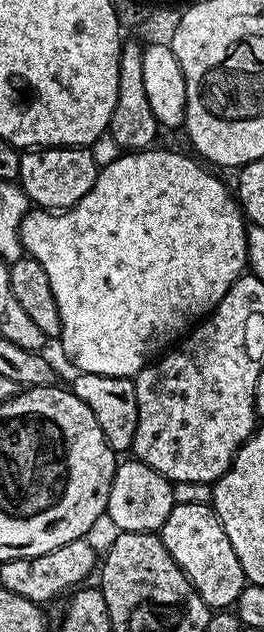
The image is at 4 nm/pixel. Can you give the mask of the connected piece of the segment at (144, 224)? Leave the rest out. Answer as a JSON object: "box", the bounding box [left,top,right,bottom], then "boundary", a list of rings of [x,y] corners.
{"box":[21,150,247,377],"boundary":[[[133,150],[121,155],[117,161],[111,162],[98,171],[95,186],[91,186],[91,190],[87,190],[87,194],[83,194],[83,198],[79,198],[75,206],[64,210],[34,207],[21,223],[21,247],[31,259],[39,262],[39,266],[43,266],[43,271],[47,273],[47,282],[51,282],[51,294],[55,294],[55,306],[59,306],[61,323],[59,343],[65,351],[66,358],[77,367],[78,373],[136,377],[137,373],[142,372],[154,357],[164,353],[174,341],[184,337],[194,325],[204,320],[223,298],[223,294],[227,294],[227,290],[231,290],[231,286],[246,271],[247,220],[230,185],[228,188],[219,177],[212,176],[208,172],[210,169],[204,163],[194,159],[192,155],[189,157],[181,152],[157,151]]]}

